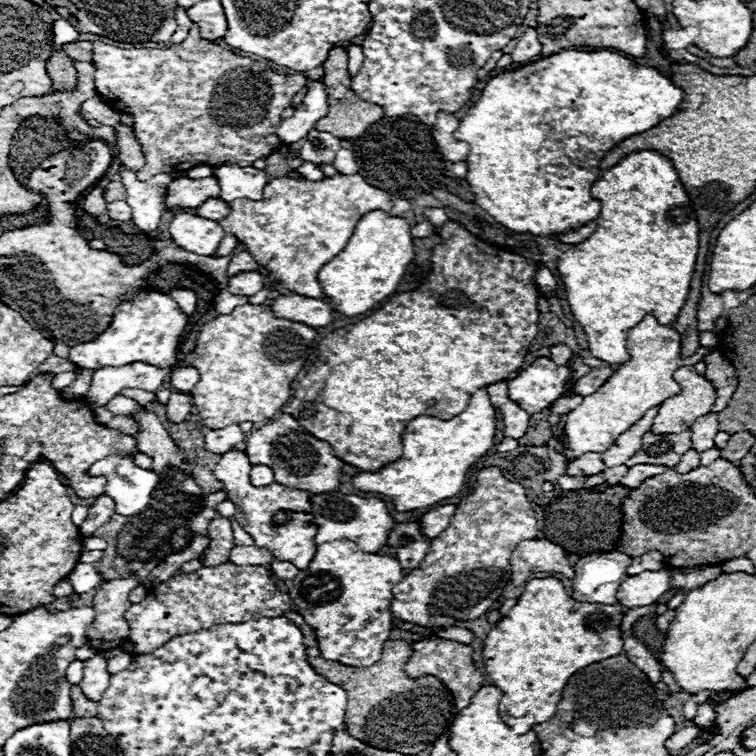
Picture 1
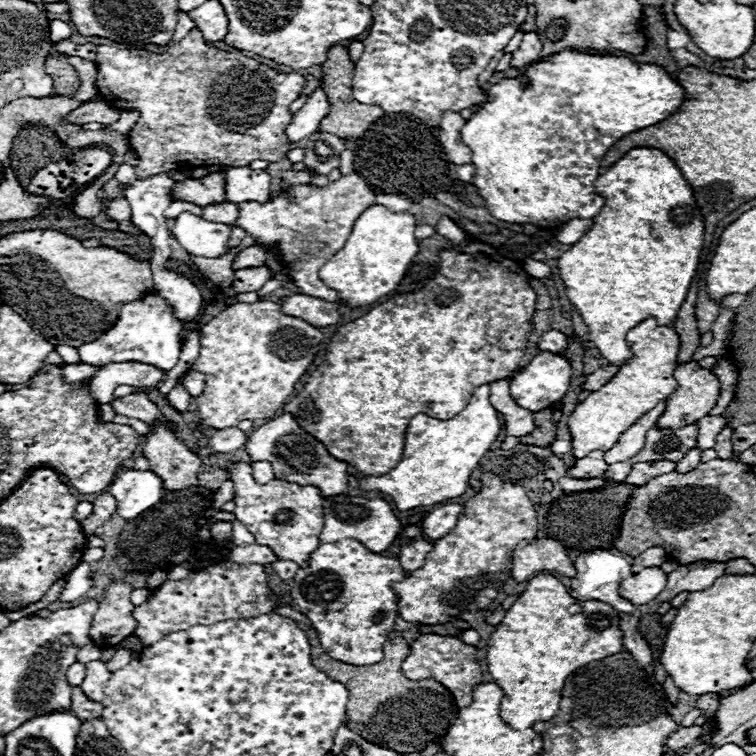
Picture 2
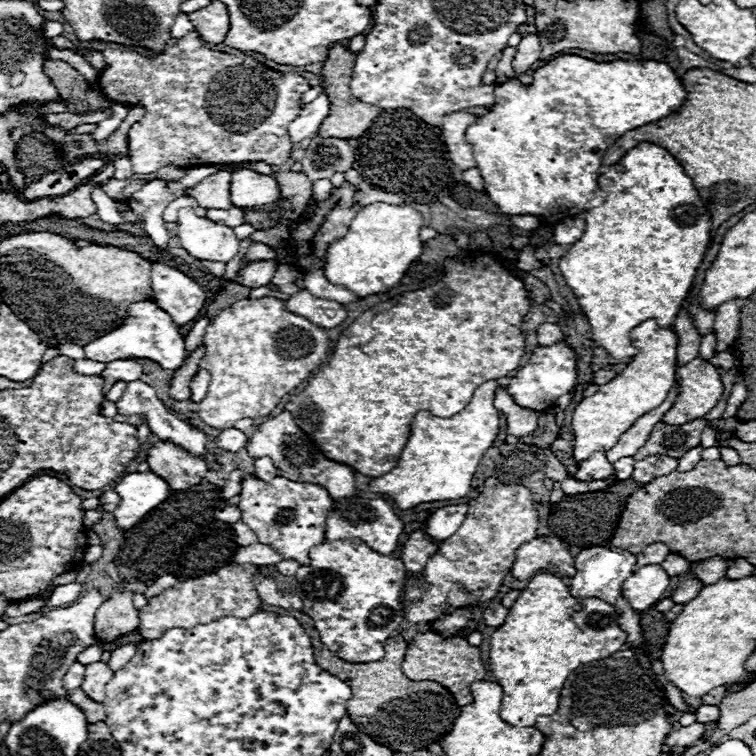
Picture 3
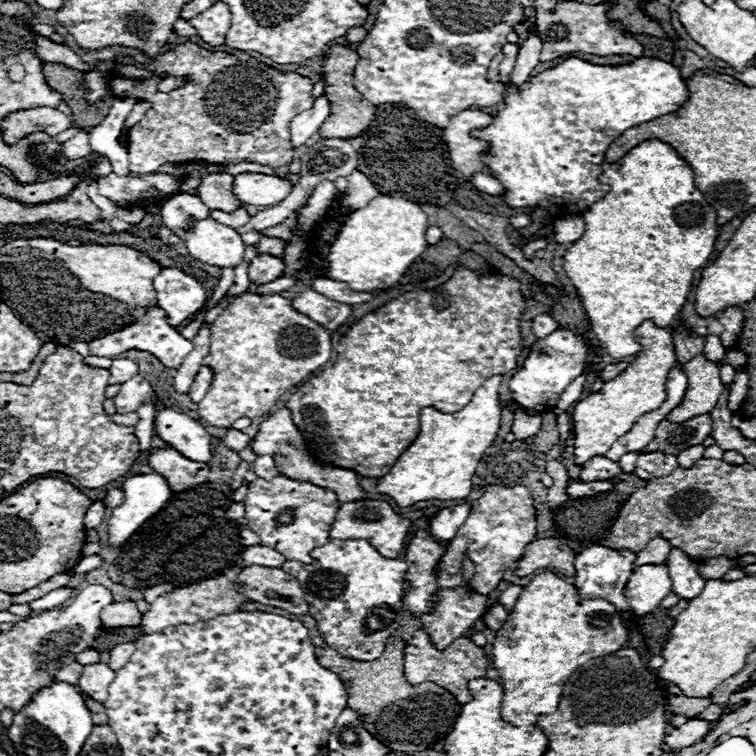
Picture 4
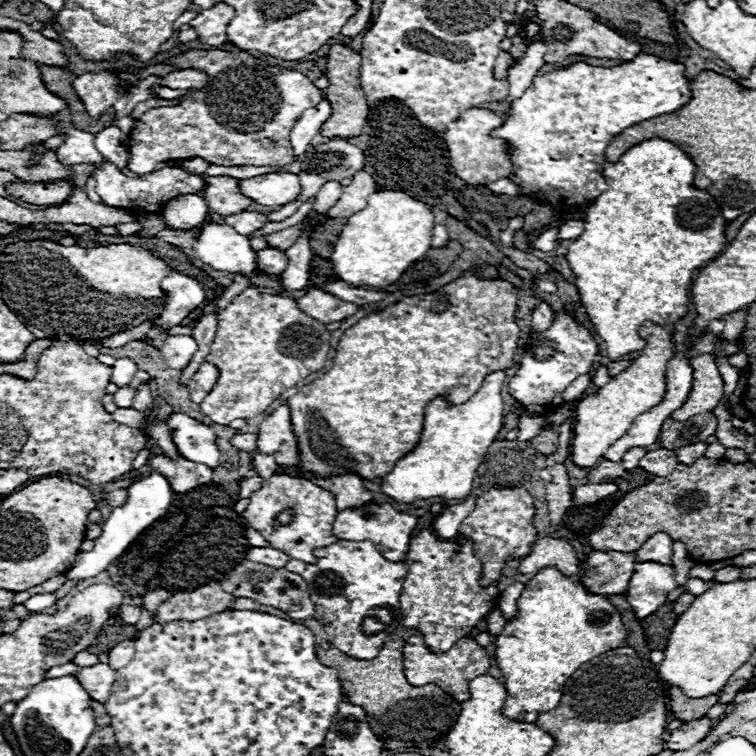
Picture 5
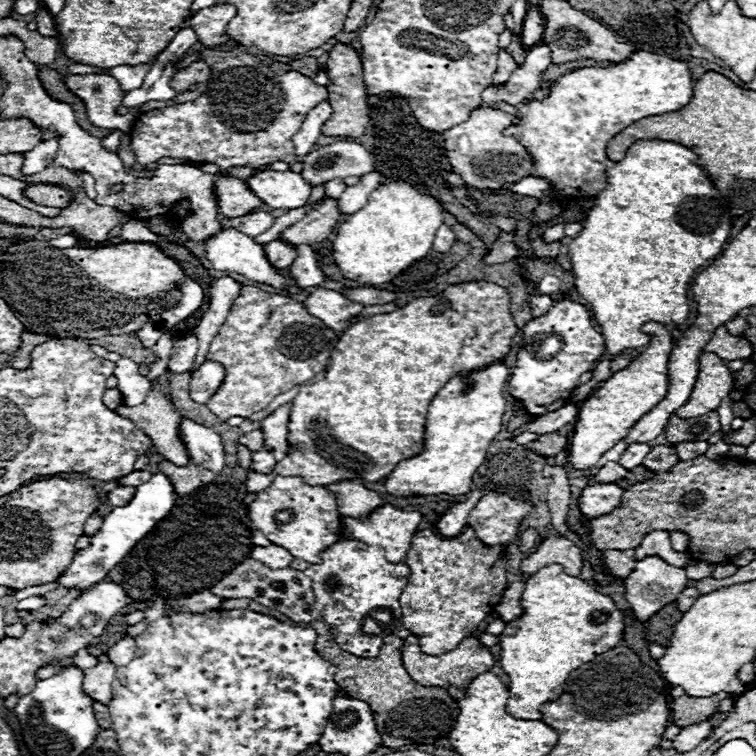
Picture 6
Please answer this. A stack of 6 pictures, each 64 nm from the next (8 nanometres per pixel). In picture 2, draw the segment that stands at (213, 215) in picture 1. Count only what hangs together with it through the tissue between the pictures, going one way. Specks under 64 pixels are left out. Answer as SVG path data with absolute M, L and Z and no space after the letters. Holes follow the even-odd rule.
M216 204L216 206L204 206L202 208L202 218L210 222L220 222L220 224L234 224L238 216L238 206L236 204Z

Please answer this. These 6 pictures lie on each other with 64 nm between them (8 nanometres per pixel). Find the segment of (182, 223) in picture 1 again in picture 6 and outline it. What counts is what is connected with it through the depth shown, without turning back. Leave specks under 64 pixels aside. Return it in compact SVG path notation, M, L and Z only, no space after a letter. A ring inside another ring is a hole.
M222 228L220 232L212 234L210 240L206 240L202 244L204 244L204 256L206 256L206 260L210 260L214 270L236 272L236 274L246 276L248 280L254 280L254 282L260 282L260 284L268 284L268 286L274 286L274 288L284 288L284 284L288 282L288 278L284 274L280 274L278 270L274 270L268 264L262 246L256 244L252 238L236 232L234 228Z

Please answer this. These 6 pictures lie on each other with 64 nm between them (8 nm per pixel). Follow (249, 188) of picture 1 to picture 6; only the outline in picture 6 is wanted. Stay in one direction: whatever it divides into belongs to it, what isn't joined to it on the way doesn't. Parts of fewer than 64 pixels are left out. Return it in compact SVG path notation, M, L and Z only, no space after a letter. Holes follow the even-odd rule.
M266 170L248 178L246 184L264 204L272 208L282 208L282 210L304 206L312 190L304 182L304 178L292 170L288 172Z

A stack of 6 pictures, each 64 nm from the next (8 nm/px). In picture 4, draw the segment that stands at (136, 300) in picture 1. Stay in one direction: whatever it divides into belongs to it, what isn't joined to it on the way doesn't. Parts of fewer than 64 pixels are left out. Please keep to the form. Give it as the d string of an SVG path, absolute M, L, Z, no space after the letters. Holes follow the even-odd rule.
M148 306L146 308L146 316L136 320L134 324L118 330L118 332L112 332L112 334L106 334L104 338L98 338L98 340L92 340L88 346L90 346L90 354L92 356L104 356L104 358L112 358L112 356L118 356L122 352L128 352L128 350L142 350L142 352L150 352L152 356L156 356L166 368L178 368L182 364L182 360L194 350L194 344L190 340L186 340L172 324L166 322L168 316L162 308L158 306Z

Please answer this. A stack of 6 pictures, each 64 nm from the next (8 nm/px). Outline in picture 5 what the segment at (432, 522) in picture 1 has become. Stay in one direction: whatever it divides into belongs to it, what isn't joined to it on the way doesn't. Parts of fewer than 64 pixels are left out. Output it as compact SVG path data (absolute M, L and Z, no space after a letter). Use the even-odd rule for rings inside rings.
M468 496L462 504L456 504L456 506L446 508L446 510L434 520L432 530L434 530L440 538L444 538L444 540L456 538L460 524L462 524L464 518L474 510L474 506L476 506L476 496Z

